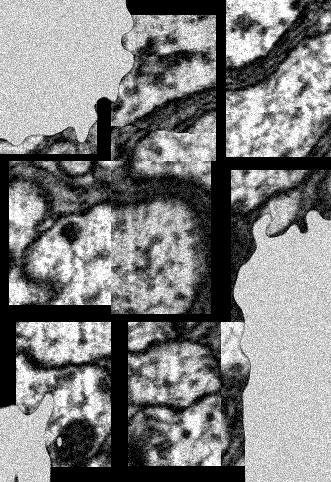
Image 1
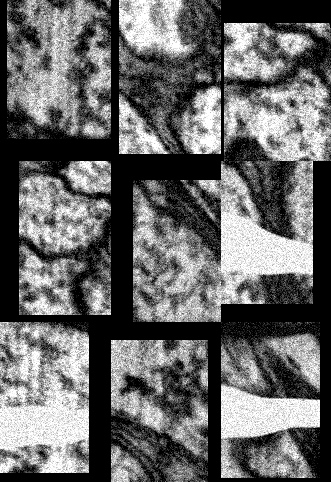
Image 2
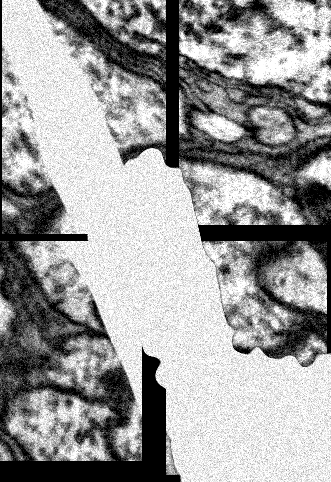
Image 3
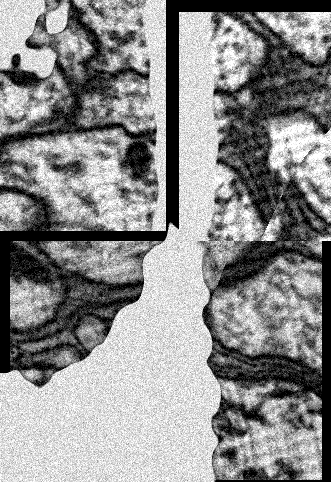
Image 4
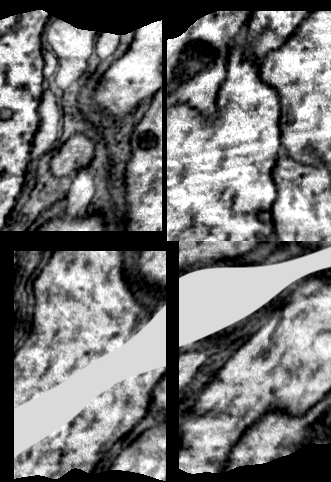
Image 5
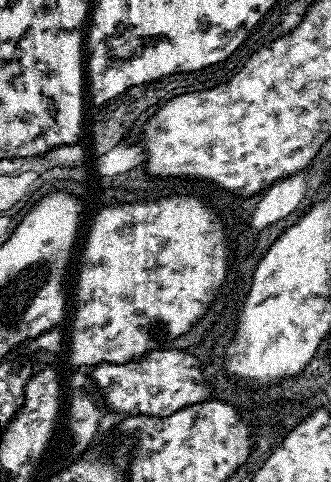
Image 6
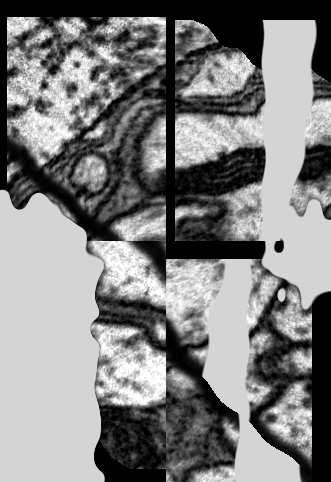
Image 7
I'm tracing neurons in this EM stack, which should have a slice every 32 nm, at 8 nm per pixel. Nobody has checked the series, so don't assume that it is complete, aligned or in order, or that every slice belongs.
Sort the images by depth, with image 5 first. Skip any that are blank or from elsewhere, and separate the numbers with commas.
5, 1, 6, 2, 4, 3, 7

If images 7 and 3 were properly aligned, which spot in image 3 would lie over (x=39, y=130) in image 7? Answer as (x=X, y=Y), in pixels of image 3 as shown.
(x=268, y=53)

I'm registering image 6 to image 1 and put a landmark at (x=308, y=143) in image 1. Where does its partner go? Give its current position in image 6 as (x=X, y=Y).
(x=315, y=144)

